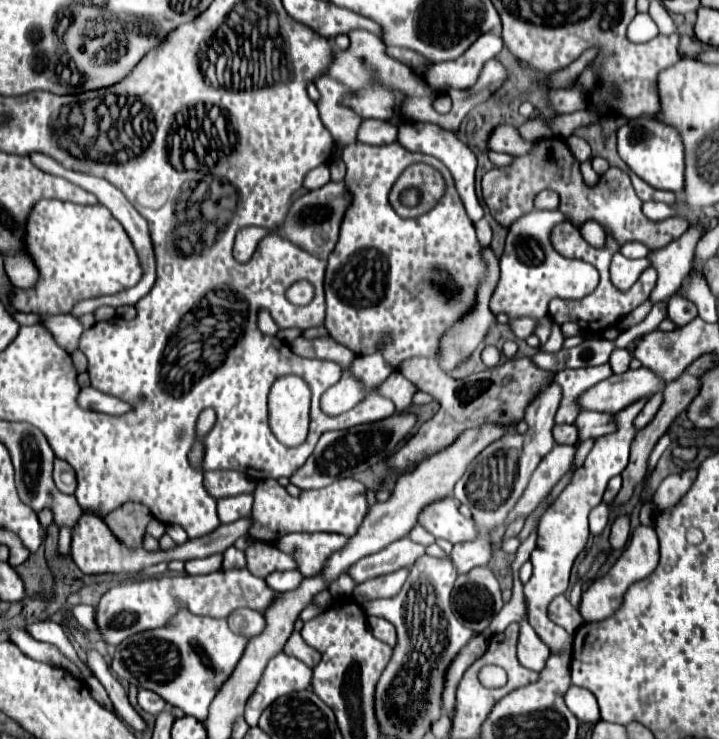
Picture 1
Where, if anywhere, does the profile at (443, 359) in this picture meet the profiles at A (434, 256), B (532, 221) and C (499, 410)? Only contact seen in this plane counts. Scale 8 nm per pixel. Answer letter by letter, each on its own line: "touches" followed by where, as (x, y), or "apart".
A: touches (470, 308)
B: touches (494, 288)
C: touches (441, 369)

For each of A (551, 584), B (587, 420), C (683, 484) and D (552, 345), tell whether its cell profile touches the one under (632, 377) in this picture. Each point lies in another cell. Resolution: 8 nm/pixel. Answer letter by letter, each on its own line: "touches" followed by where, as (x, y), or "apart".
A: touches (630, 404)
B: touches (597, 411)
C: apart
D: apart

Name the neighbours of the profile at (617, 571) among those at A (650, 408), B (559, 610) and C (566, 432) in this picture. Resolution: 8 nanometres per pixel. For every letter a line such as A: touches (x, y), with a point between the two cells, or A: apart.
A: apart
B: touches (580, 615)
C: apart

